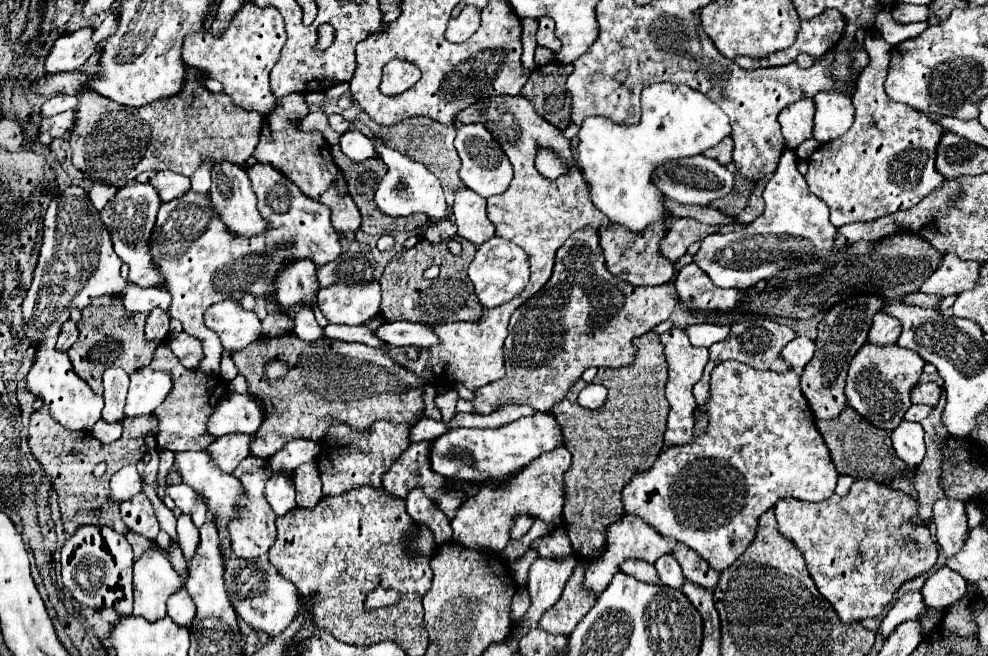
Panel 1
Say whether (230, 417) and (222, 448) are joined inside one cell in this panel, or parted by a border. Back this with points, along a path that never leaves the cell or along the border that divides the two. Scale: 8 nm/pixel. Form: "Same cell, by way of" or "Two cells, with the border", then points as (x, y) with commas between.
Two cells, with the border (214, 440), (220, 439), (225, 435), (230, 435), (238, 432), (245, 432), (248, 434), (252, 432), (258, 432)

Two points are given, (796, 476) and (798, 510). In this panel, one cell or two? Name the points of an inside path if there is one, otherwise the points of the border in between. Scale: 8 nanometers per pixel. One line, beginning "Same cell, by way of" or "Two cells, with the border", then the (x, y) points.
Two cells, with the border (774, 509), (775, 505), (779, 501), (785, 500), (789, 497), (803, 501), (821, 502), (825, 499), (829, 499), (829, 497), (832, 497), (834, 494)

